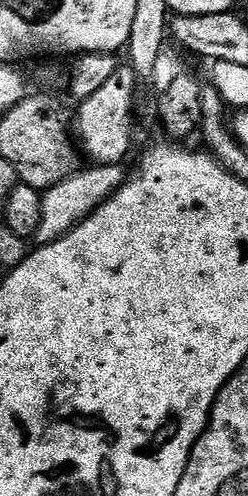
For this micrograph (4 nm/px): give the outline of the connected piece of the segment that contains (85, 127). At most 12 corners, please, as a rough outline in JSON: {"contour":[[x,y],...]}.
{"contour":[[120,67],[80,102],[75,137],[93,165],[133,145],[139,74]]}

